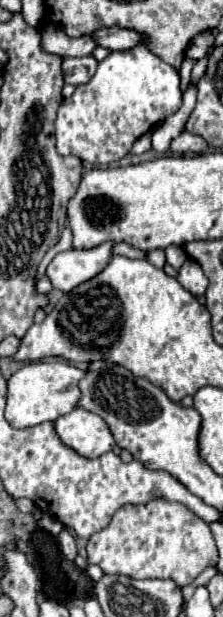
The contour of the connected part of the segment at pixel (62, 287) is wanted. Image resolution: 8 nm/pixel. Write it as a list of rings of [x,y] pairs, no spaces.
[[[111,241],[95,247],[95,249],[69,249],[57,253],[55,259],[47,267],[47,277],[51,279],[53,287],[59,291],[73,291],[73,287],[93,279],[105,269],[105,263],[113,257]]]

